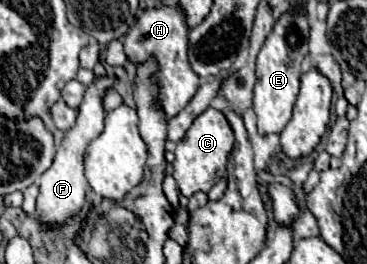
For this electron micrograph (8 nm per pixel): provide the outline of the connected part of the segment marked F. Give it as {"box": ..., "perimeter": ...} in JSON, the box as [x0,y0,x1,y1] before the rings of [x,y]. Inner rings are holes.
{"box":[37,75,115,225],"perimeter":[[[103,75],[95,77],[93,83],[85,91],[85,99],[81,107],[77,109],[77,121],[75,125],[65,133],[61,145],[57,147],[57,155],[53,159],[53,165],[43,173],[41,183],[39,183],[39,197],[37,197],[37,215],[43,223],[53,225],[53,223],[63,223],[75,213],[85,203],[85,191],[89,187],[87,177],[83,173],[83,153],[89,141],[97,139],[103,133],[103,117],[105,117],[105,107],[103,107],[103,97],[115,89],[115,75]]]}

